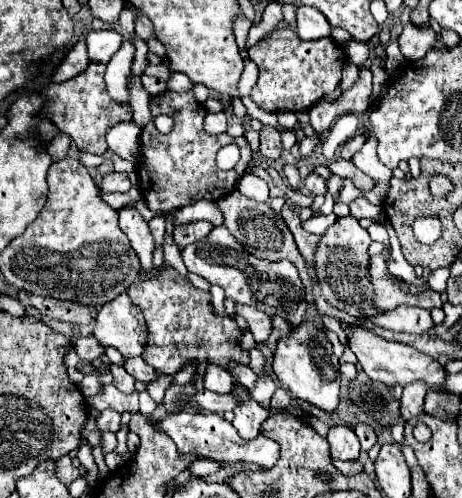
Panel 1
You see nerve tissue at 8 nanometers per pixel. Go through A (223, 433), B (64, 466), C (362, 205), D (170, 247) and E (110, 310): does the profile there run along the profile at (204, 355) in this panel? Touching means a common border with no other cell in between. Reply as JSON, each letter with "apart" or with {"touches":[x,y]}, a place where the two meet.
{"A":"apart","B":"apart","C":"apart","D":{"touches":[175,269]},"E":{"touches":[143,317]}}

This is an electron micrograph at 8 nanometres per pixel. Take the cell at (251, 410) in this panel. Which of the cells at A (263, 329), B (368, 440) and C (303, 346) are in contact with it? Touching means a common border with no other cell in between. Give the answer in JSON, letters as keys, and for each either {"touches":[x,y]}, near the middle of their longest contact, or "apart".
{"A":"apart","B":"apart","C":"apart"}

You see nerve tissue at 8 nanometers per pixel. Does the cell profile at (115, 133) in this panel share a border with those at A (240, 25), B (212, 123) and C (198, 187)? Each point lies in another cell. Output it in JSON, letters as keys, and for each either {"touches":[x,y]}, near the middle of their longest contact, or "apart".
{"A":"apart","B":"apart","C":{"touches":[140,147]}}

